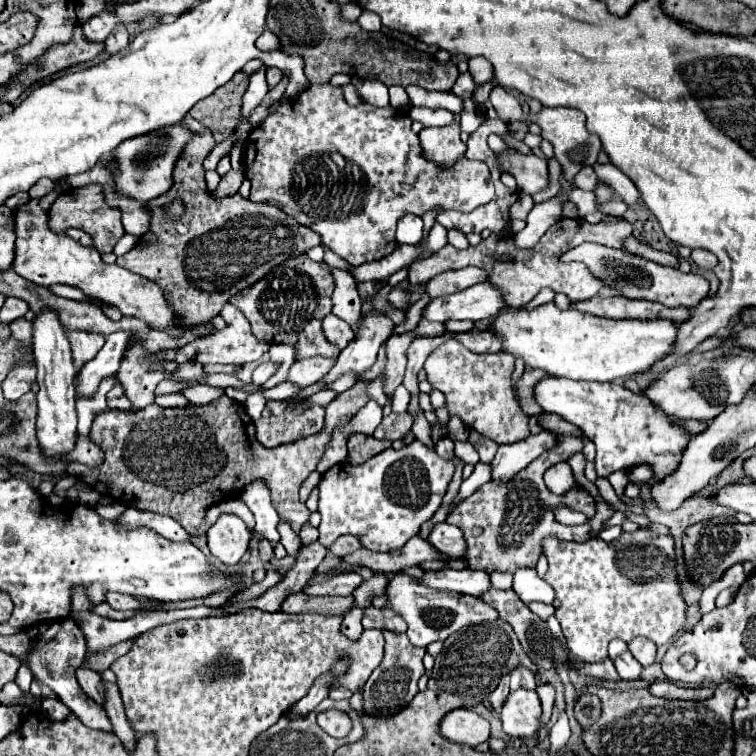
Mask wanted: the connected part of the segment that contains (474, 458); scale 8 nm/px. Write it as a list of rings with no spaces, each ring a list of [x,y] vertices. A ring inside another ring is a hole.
[[[458,441],[454,442],[454,455],[458,457],[463,462],[468,464],[477,464],[480,462],[479,455],[475,449],[475,447],[468,443],[469,441]],[[467,442],[467,443],[462,443]]]

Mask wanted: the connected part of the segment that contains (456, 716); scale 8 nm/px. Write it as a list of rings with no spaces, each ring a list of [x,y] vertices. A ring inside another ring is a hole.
[[[459,708],[447,714],[439,728],[445,738],[467,746],[477,746],[489,740],[489,722],[467,708]]]

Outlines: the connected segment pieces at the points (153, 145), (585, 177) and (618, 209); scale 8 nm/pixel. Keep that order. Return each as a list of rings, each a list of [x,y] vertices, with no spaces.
[[[169,126],[157,130],[155,134],[145,134],[143,138],[131,138],[131,142],[117,146],[111,156],[111,160],[119,166],[119,174],[113,174],[117,192],[147,202],[163,194],[163,190],[169,190],[171,170],[175,166],[175,158],[179,158],[179,150],[183,150],[183,142],[187,142],[187,130],[183,130],[183,126]]]
[[[585,166],[585,168],[575,176],[575,184],[577,184],[577,188],[581,188],[581,190],[593,192],[593,190],[601,184],[601,180],[597,178],[597,174],[595,174],[595,170],[593,170],[591,166]]]
[[[611,200],[611,202],[605,202],[599,210],[603,214],[609,214],[609,216],[623,216],[625,210],[627,210],[627,204],[621,202],[621,200]]]

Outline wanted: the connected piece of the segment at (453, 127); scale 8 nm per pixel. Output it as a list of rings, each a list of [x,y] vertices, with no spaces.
[[[451,122],[443,128],[423,128],[419,132],[423,152],[433,162],[455,162],[455,158],[465,154],[465,144],[459,138],[459,122]]]

